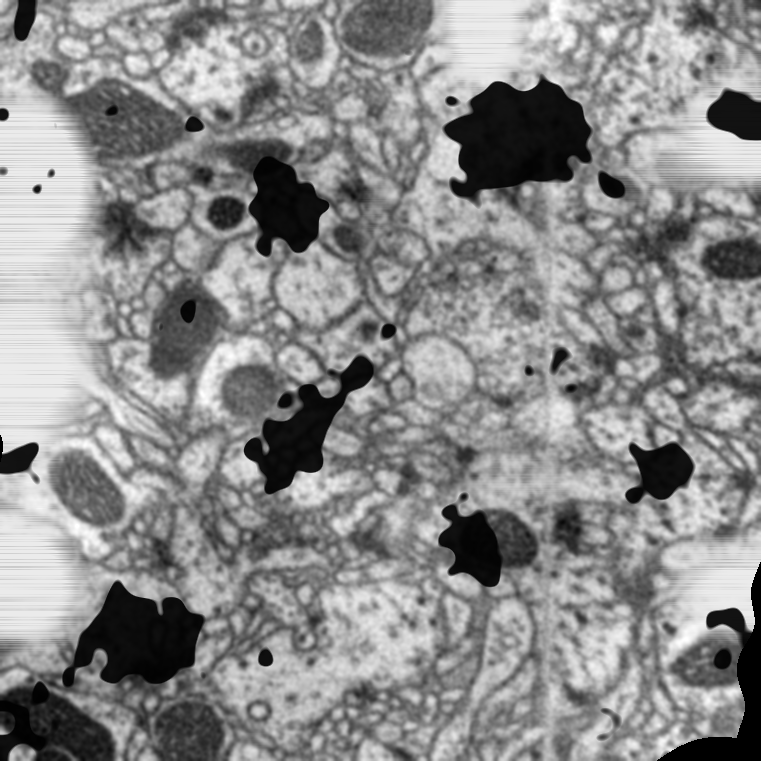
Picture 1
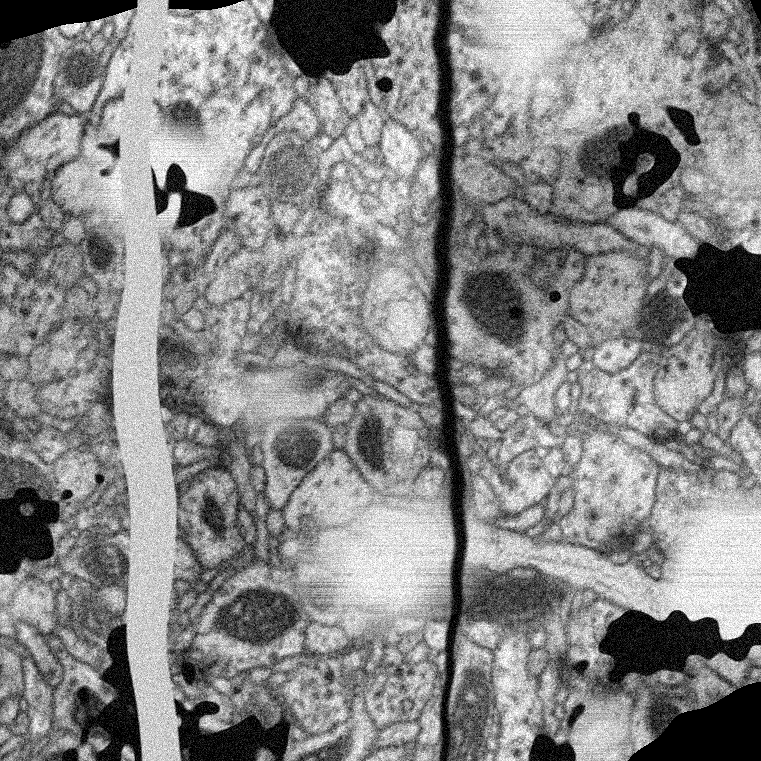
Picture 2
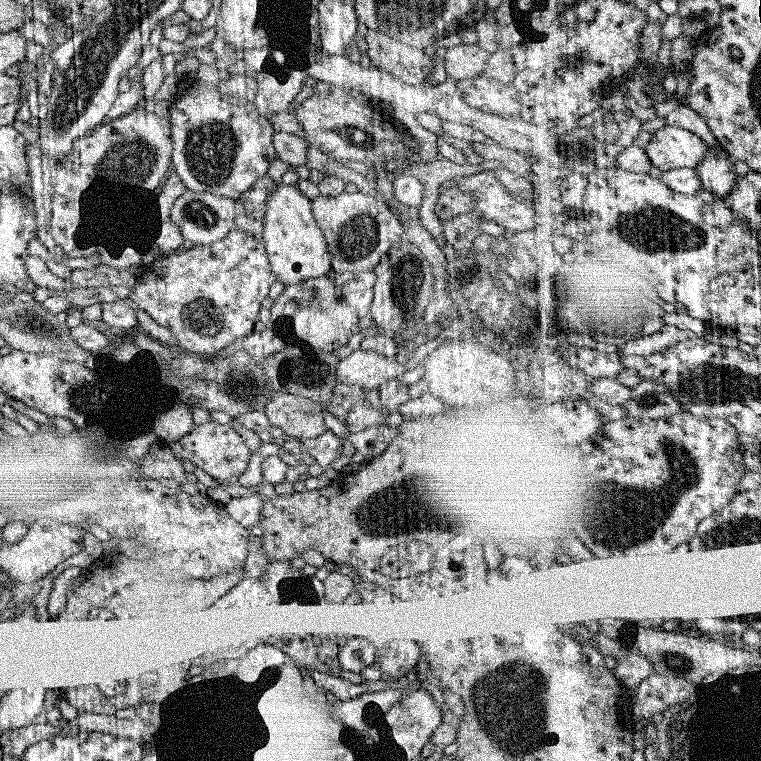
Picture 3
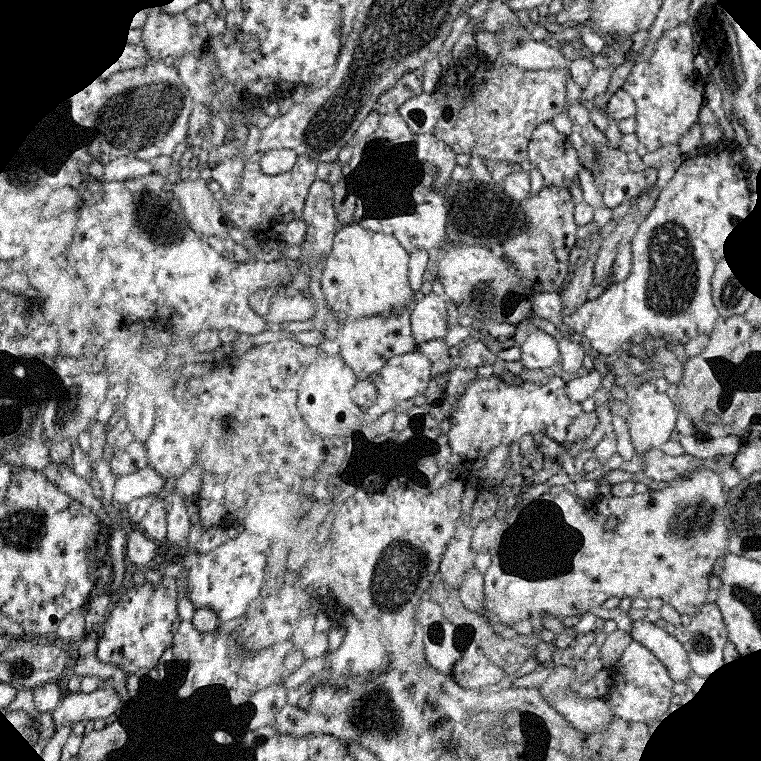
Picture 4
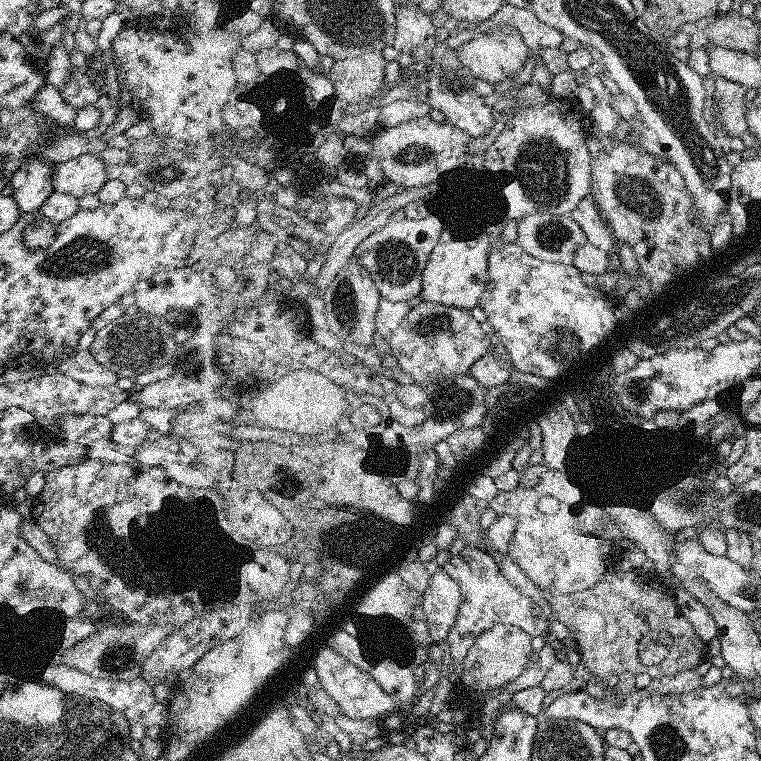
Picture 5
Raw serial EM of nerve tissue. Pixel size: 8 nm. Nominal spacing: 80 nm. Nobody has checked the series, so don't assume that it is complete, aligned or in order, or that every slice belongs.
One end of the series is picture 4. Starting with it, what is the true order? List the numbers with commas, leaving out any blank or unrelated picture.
4, 1, 2, 5, 3

